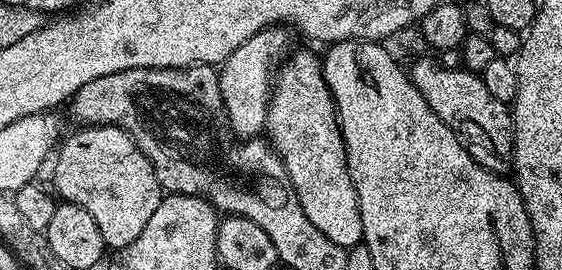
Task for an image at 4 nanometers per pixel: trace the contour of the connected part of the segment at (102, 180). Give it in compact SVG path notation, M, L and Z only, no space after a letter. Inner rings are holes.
M99 124L93 128L81 127L68 141L66 140L59 145L54 156L56 173L53 174L52 180L56 183L55 195L61 201L82 206L82 210L86 210L86 214L90 214L90 218L98 222L98 230L109 249L119 250L126 247L138 238L138 234L142 234L142 230L146 230L146 222L150 222L154 210L158 210L160 205L162 189L154 166L146 158L146 154L138 150L130 134L109 124Z

